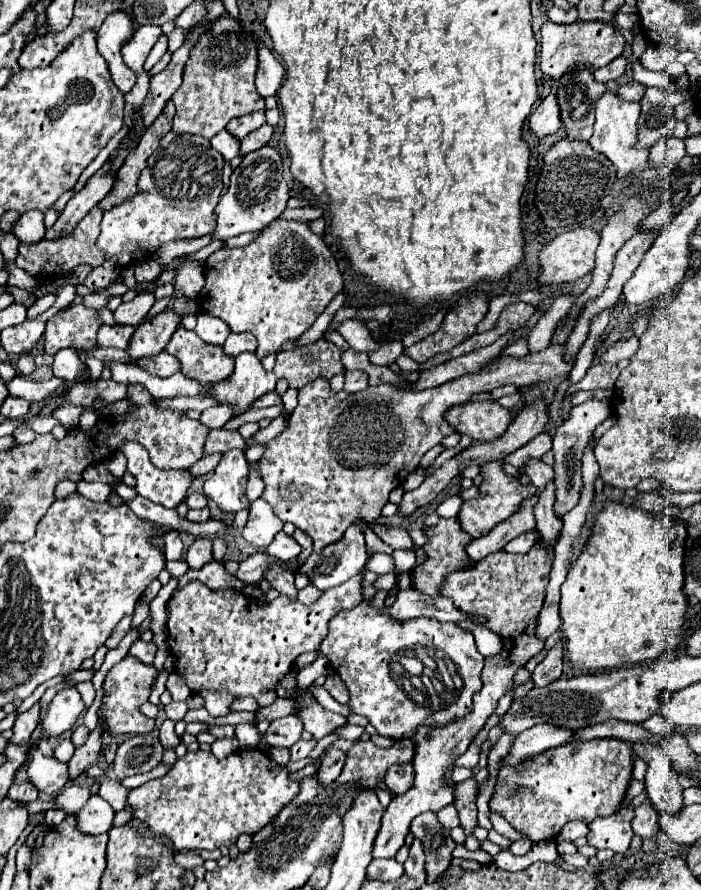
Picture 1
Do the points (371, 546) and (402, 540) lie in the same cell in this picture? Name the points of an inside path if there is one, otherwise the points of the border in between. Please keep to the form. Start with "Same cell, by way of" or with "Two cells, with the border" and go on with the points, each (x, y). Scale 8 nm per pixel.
Two cells, with the border (369, 527), (386, 545), (390, 545), (394, 550)

